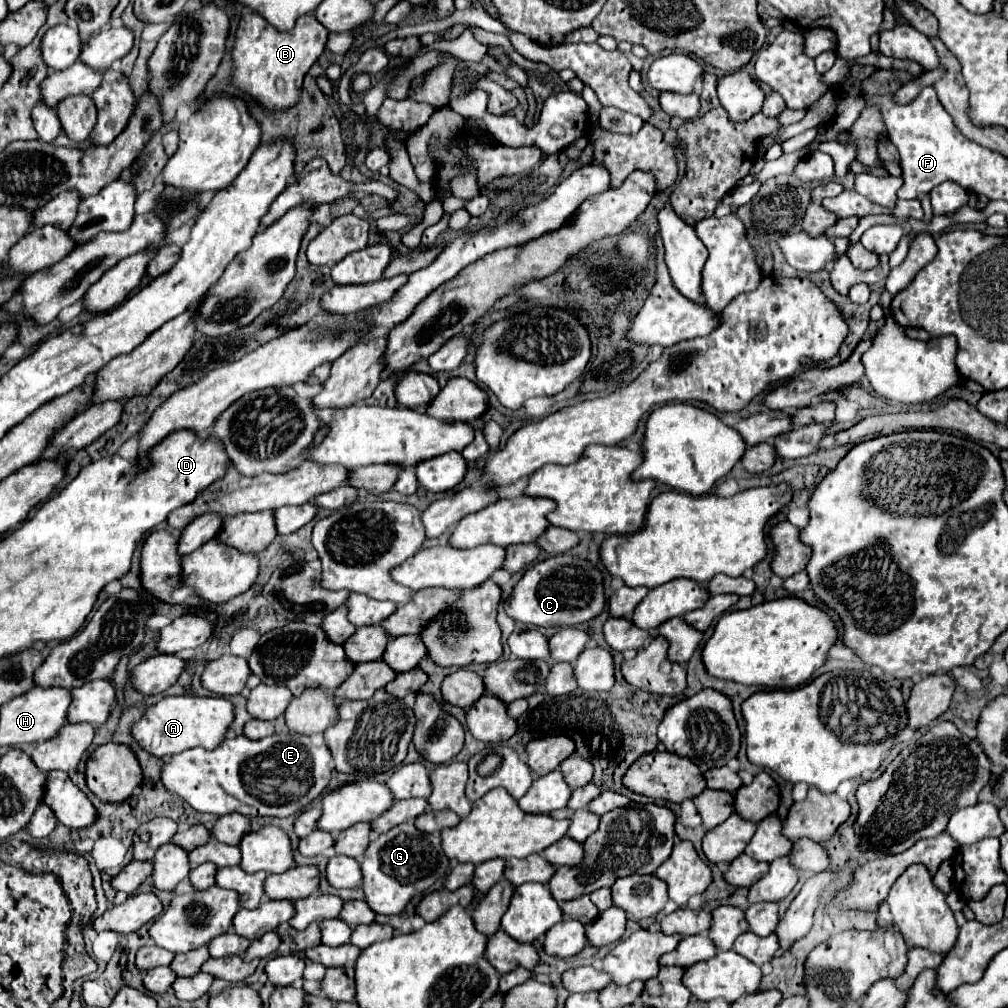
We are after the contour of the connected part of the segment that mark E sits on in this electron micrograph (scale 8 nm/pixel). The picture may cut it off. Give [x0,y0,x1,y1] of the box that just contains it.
[162,731,332,817]

